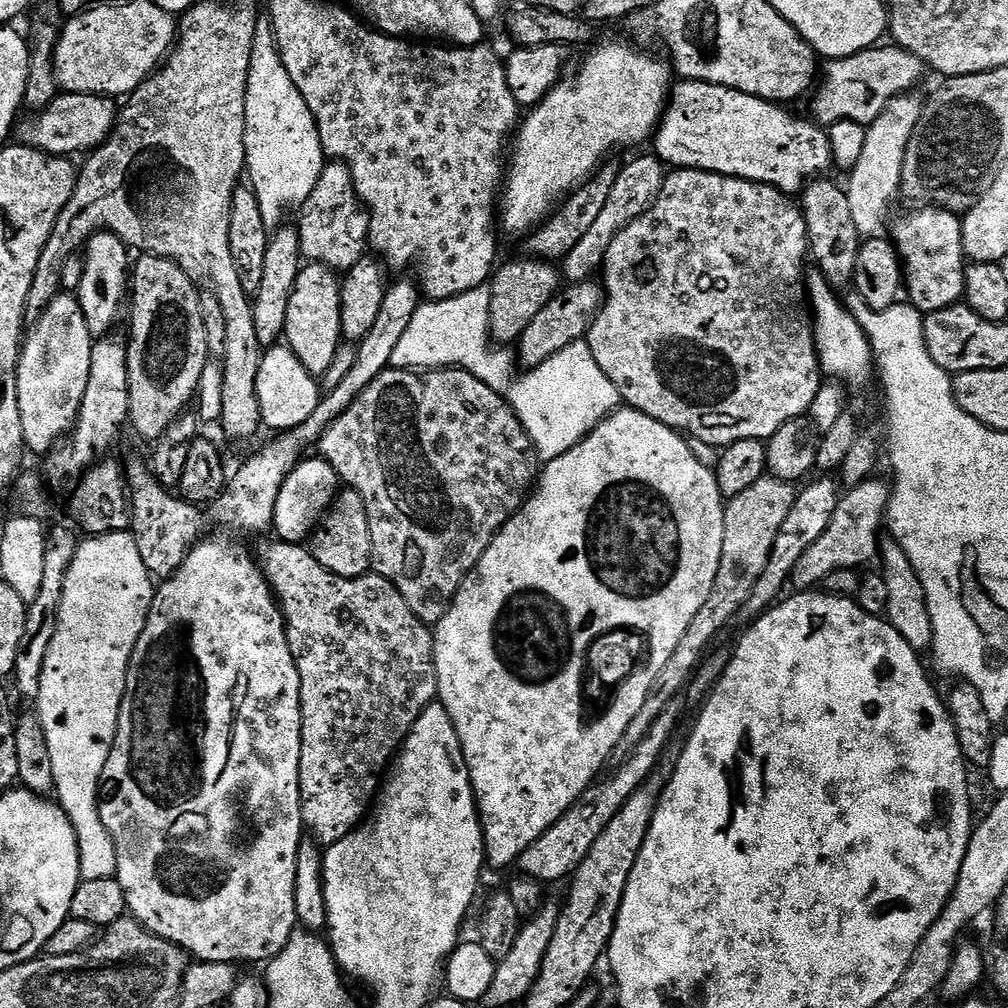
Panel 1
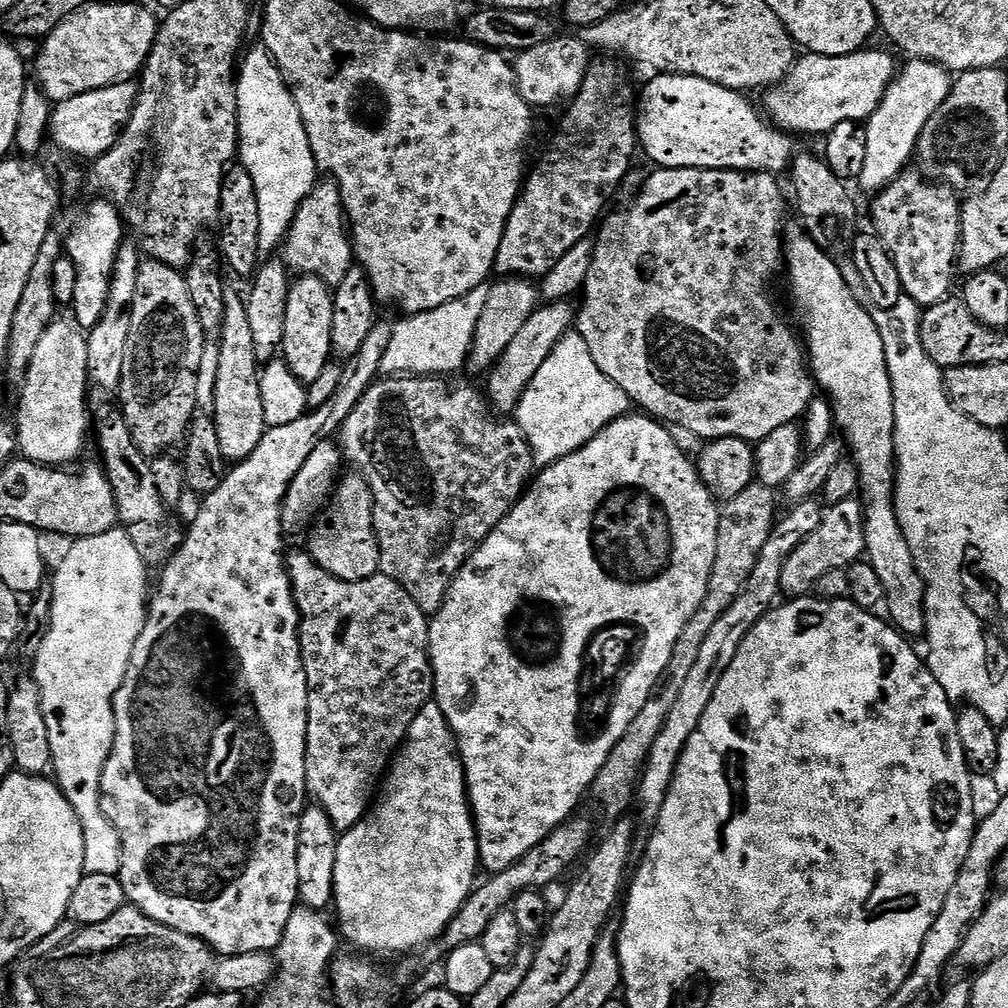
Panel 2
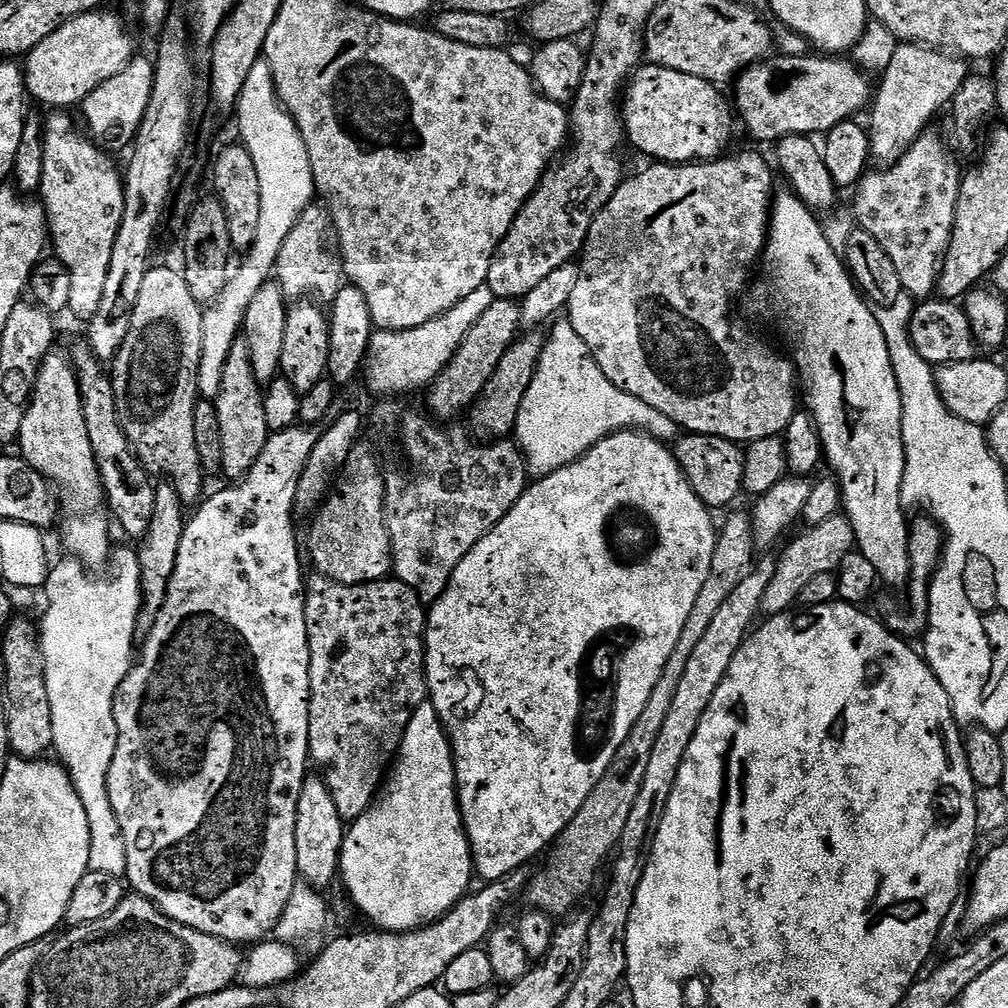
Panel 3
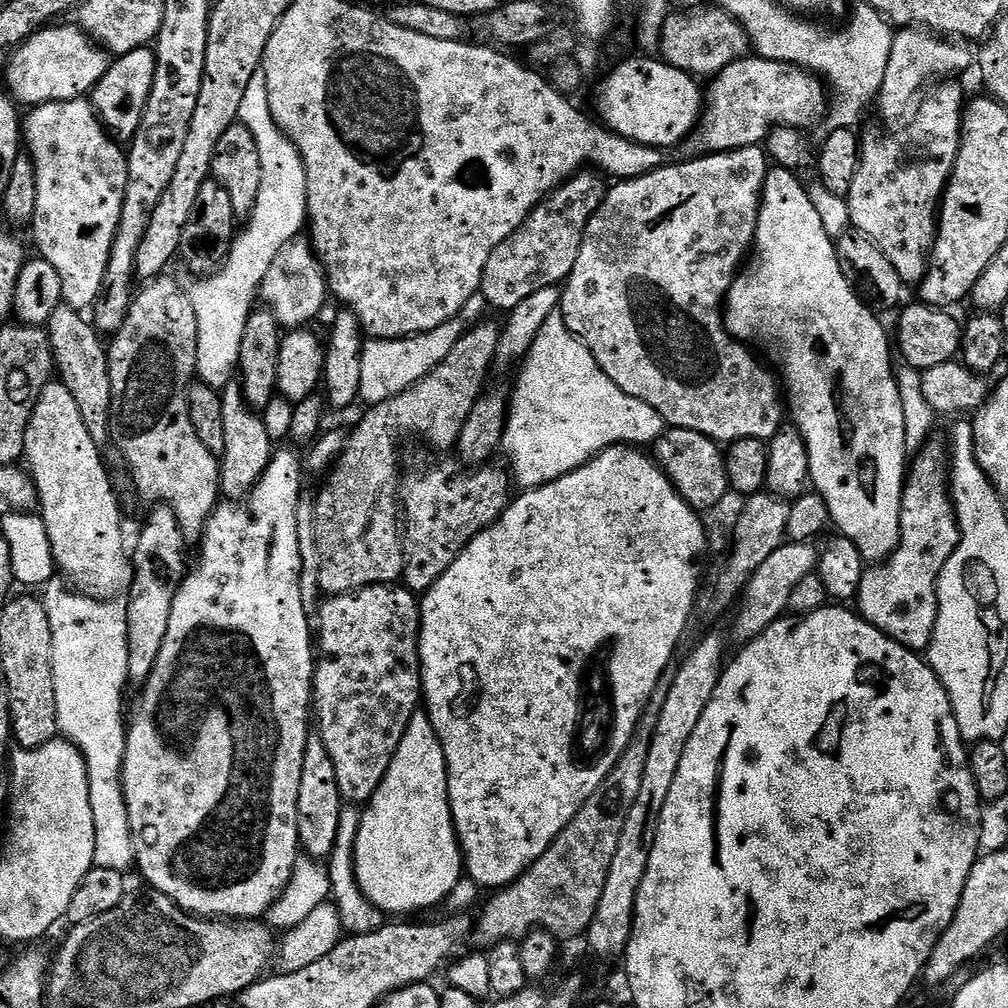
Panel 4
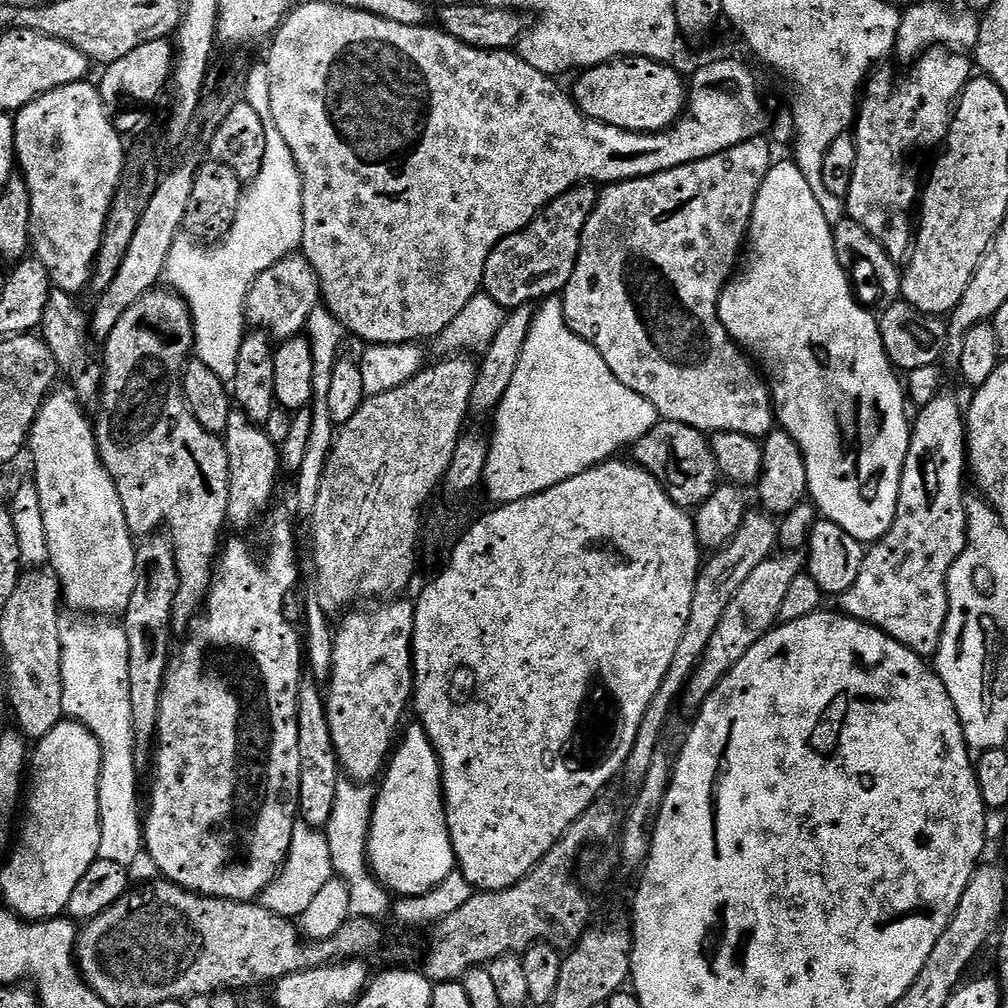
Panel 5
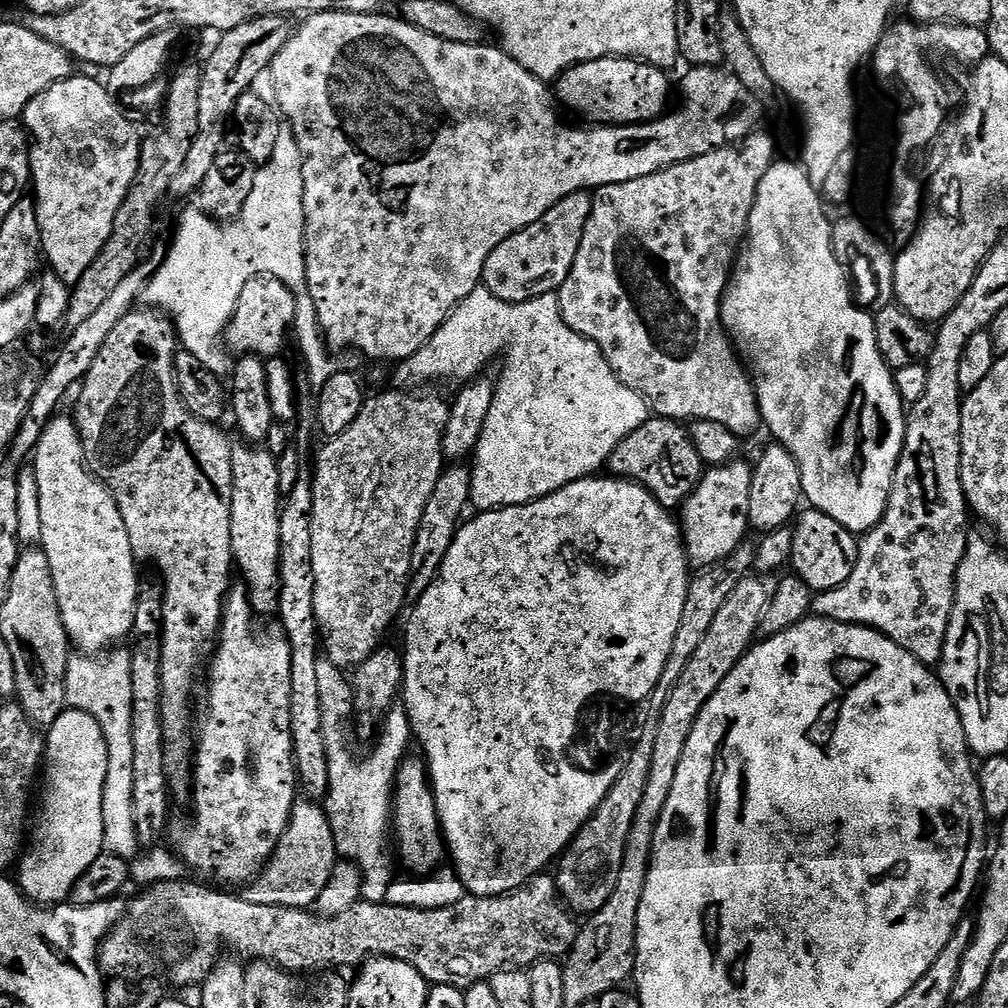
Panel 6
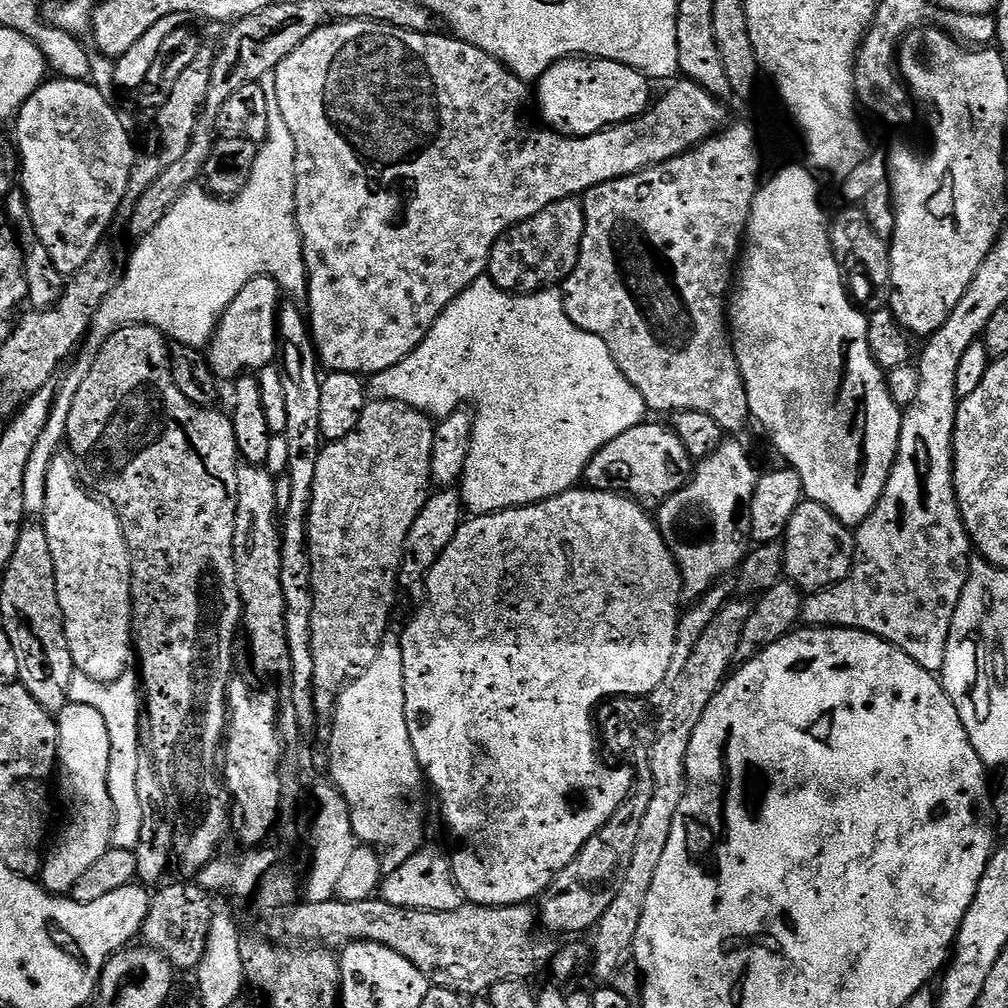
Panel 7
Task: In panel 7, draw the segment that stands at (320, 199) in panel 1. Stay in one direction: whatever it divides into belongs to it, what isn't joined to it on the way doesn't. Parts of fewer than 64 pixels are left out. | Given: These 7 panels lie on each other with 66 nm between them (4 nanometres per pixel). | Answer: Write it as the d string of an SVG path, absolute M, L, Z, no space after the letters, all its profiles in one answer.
M259 276L246 282L238 298L224 311L206 349L208 363L221 381L235 381L237 376L255 373L277 359L276 313L282 303L280 295L282 289L272 276Z

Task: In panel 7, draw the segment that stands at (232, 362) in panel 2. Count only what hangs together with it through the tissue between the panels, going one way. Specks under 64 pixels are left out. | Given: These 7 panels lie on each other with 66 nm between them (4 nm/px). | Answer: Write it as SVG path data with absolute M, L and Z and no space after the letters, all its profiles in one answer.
M241 463L238 467L238 506L236 507L236 521L234 522L234 566L238 570L238 590L240 591L240 603L242 605L242 632L248 635L248 652L252 655L252 664L260 672L268 676L290 677L290 646L286 642L286 601L282 598L282 550L280 549L280 531L282 529L282 516L278 511L278 503L275 497L275 479L269 469L255 464Z

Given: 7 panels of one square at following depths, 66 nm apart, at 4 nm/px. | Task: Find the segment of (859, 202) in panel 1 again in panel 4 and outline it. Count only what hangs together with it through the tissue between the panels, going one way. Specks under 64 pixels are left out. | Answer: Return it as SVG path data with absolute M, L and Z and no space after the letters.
M919 26L901 27L892 37L890 62L886 65L886 78L882 78L878 97L881 114L888 120L896 120L899 116L904 115L907 117L910 109L917 103L918 97L921 95L919 92L924 87L927 89L929 85L936 82L931 82L931 80L936 80L939 76L956 78L959 72L966 71L971 64L973 67L974 52L968 48L963 48L963 46L968 47L960 42L949 42L947 39Z

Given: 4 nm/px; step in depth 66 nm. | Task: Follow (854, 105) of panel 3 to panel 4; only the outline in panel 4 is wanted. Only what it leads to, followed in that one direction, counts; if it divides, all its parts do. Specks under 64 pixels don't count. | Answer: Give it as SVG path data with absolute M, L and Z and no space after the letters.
M745 54L742 59L730 62L718 75L707 81L702 96L700 123L687 141L693 157L699 158L713 152L733 152L739 148L755 148L763 145L771 131L780 125L808 130L811 124L819 125L830 108L830 92L825 81L815 72L808 72L786 62L774 62L755 54Z

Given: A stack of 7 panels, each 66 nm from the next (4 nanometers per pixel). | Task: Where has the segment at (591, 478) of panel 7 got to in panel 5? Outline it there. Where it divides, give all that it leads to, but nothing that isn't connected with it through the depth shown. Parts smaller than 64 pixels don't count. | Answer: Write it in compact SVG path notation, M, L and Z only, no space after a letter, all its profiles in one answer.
M661 419L641 440L636 441L631 452L631 459L667 488L668 497L679 508L699 509L716 493L721 479L720 467L716 464L709 437L694 426Z

